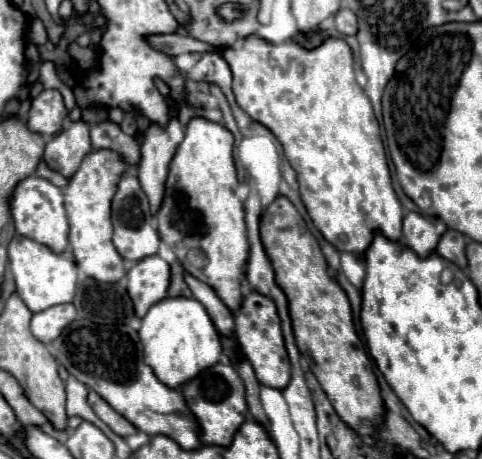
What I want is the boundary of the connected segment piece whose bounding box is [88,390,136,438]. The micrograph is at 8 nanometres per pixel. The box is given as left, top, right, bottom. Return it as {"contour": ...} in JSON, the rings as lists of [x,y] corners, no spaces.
{"contour":[[[94,390],[88,392],[88,404],[90,404],[92,410],[96,412],[96,416],[98,416],[102,422],[106,422],[118,436],[124,438],[124,436],[136,432],[136,428],[134,428],[124,416],[120,416],[114,408],[110,408],[110,406],[106,404],[106,400],[102,400]]]}

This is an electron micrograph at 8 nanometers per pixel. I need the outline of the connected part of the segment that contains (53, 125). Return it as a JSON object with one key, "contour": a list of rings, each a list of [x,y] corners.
{"contour":[[[44,90],[32,100],[32,108],[28,112],[28,128],[32,132],[52,136],[62,128],[64,118],[66,108],[62,104],[62,96],[56,90]]]}

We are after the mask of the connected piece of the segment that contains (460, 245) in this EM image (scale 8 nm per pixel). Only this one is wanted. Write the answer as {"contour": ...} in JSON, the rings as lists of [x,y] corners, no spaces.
{"contour":[[[446,230],[440,236],[440,242],[436,246],[436,252],[440,256],[444,256],[446,260],[452,260],[460,268],[466,268],[466,254],[464,254],[464,250],[466,250],[466,238],[458,230]]]}

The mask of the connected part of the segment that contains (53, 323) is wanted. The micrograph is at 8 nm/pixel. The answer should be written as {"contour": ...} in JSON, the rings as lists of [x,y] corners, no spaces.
{"contour":[[[60,304],[60,306],[34,314],[30,328],[32,328],[32,334],[42,344],[50,344],[60,336],[62,328],[66,328],[66,324],[70,324],[74,318],[76,318],[74,304]]]}

